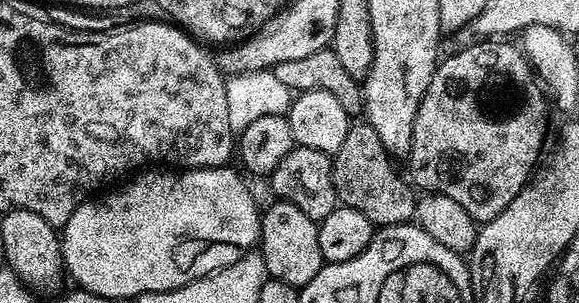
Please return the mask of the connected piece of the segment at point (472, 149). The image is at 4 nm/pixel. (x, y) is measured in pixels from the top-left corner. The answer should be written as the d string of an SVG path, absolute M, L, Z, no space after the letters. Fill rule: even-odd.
M510 42L468 44L459 47L455 56L450 56L447 60L445 57L439 63L432 74L432 82L428 82L428 90L416 114L414 137L408 157L409 179L423 193L439 192L448 195L461 204L477 222L496 218L496 214L503 212L508 202L512 202L512 198L520 194L539 163L538 155L546 140L548 100L544 95L543 85L521 47L517 43L506 43Z

